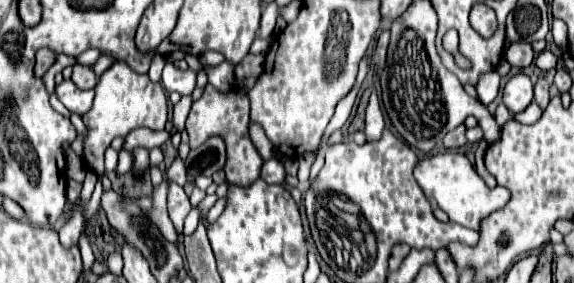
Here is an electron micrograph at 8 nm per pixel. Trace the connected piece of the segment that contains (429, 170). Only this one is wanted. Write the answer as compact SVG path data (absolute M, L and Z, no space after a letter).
M444 152L444 154L434 154L430 158L420 160L420 164L414 170L414 178L422 192L426 194L428 200L434 200L452 222L472 228L480 232L480 224L486 216L490 216L496 208L502 208L510 200L510 192L506 188L488 188L484 180L476 174L474 166L470 160L460 154L460 152Z

